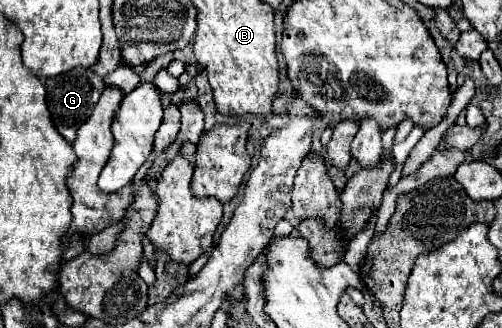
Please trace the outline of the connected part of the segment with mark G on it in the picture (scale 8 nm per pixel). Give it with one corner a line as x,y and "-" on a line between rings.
75,68
69,70
61,76
53,76
45,80
45,88
47,88
47,106
51,112
51,120
57,128
57,132
67,140
73,142
77,128
91,116
101,92
105,90
103,80
91,70
91,68

